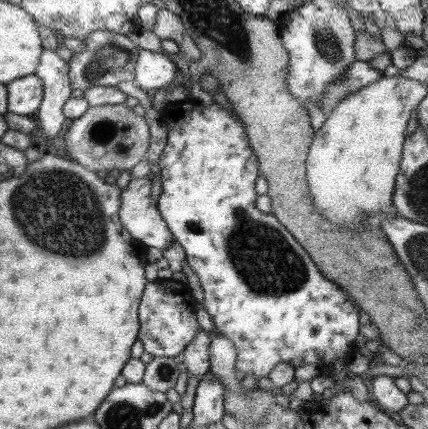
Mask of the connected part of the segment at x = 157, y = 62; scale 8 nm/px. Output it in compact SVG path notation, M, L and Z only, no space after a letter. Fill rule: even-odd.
M140 48L135 66L135 82L142 90L158 90L170 84L176 66L162 53Z

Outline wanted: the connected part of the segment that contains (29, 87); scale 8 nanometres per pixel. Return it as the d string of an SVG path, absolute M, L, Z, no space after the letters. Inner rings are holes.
M24 76L6 85L8 110L19 116L35 117L43 99L43 84L40 77Z

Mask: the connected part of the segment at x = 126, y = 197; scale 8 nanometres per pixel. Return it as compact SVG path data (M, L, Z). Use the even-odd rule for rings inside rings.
M148 177L132 179L120 195L120 220L145 247L166 250L174 245L174 235L152 199L152 181Z

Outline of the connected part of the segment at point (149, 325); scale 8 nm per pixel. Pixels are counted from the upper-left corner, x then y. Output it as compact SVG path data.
M156 279L147 282L139 304L139 340L144 344L144 351L154 357L174 358L184 352L186 346L202 332L195 310L198 303L188 284L174 279Z

